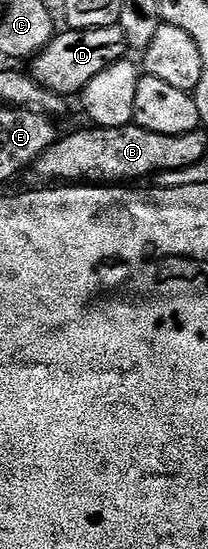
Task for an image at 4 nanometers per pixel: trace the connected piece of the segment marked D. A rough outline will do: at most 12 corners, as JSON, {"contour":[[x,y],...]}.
{"contour":[[119,25],[56,32],[29,76],[64,99],[128,56]]}

